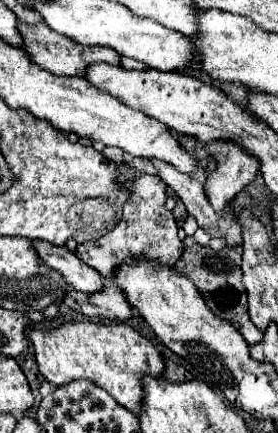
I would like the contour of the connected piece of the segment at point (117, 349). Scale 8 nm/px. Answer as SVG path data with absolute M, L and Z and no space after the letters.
M71 320L71 322L63 322L51 330L37 330L33 328L29 332L29 338L33 342L35 348L35 360L39 366L39 372L45 376L45 380L49 380L55 386L61 384L69 384L73 380L91 380L97 386L101 386L103 390L107 390L121 406L125 406L131 412L139 412L141 408L141 378L145 374L149 376L161 376L163 374L163 358L157 352L157 348L145 338L141 336L133 326L117 322L117 324L101 324L101 322L91 322L91 320Z

